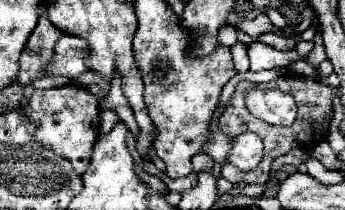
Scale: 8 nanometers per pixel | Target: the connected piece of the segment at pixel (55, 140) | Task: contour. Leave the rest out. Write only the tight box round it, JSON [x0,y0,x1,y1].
[20,85,100,177]

